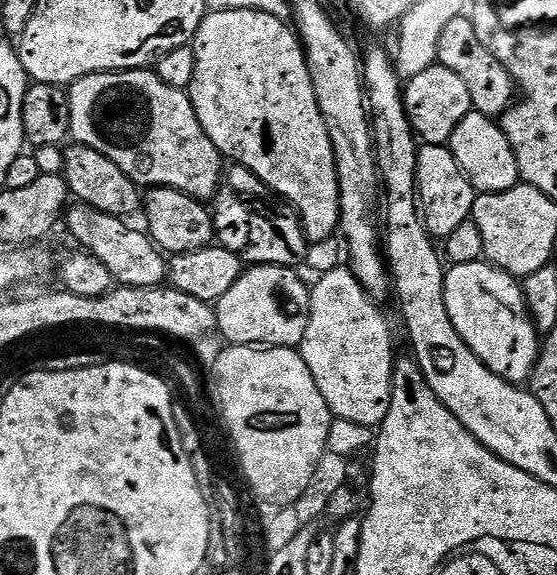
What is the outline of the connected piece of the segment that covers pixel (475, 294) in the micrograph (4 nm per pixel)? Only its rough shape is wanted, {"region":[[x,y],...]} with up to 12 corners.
{"region":[[446,268],[445,309],[490,371],[528,382],[541,332],[520,280]]}

